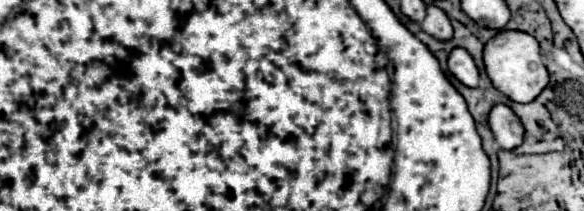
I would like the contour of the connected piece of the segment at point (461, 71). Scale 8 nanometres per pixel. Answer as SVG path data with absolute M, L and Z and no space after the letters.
M455 48L451 54L449 54L449 60L447 60L447 68L449 72L465 86L469 88L477 88L479 84L479 72L477 72L477 66L471 58L471 54L465 50L465 48Z

